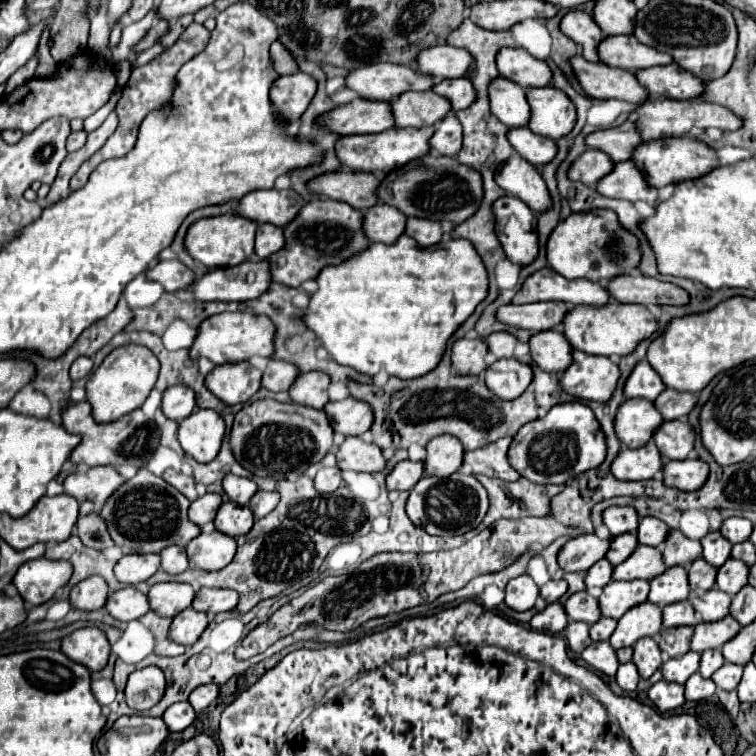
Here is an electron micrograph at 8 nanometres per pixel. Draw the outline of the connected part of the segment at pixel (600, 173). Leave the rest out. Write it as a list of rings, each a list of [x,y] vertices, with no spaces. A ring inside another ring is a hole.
[[[588,149],[568,169],[568,179],[570,181],[582,181],[584,185],[594,187],[596,181],[602,179],[606,173],[610,173],[612,167],[614,167],[614,163],[602,151]]]

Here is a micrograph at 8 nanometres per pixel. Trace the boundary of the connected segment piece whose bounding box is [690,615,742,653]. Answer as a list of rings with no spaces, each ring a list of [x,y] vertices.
[[[726,615],[720,621],[698,623],[698,625],[694,625],[690,649],[696,653],[702,653],[706,649],[718,649],[726,641],[730,641],[730,637],[734,637],[740,631],[740,627],[742,625],[738,621],[734,621],[734,617],[730,617],[730,615]]]

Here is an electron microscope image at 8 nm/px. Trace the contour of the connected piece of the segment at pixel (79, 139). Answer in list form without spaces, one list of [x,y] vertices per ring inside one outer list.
[[[84,131],[70,133],[68,141],[66,141],[66,149],[68,149],[68,153],[72,153],[72,151],[78,151],[84,143],[86,143],[86,133]]]

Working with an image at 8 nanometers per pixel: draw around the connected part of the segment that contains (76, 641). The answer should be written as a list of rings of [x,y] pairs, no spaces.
[[[82,627],[62,639],[62,653],[90,671],[100,671],[108,663],[110,643],[98,627]]]

